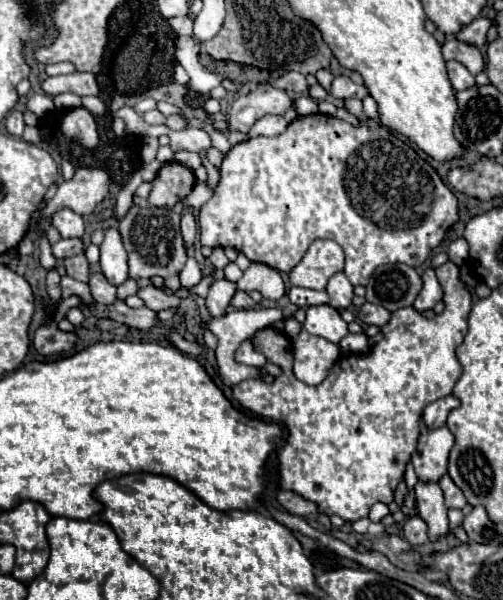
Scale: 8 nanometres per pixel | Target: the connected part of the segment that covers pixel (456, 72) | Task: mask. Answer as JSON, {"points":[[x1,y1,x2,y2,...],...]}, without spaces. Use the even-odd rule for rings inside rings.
{"points":[[448,61,448,77,452,81,452,87,456,91,462,91,462,89,468,89,468,87,474,87,474,75,458,61]]}

